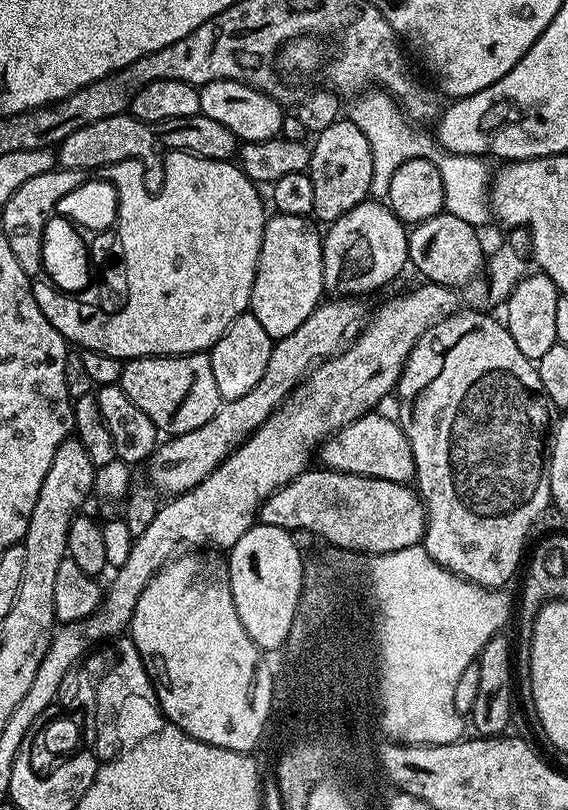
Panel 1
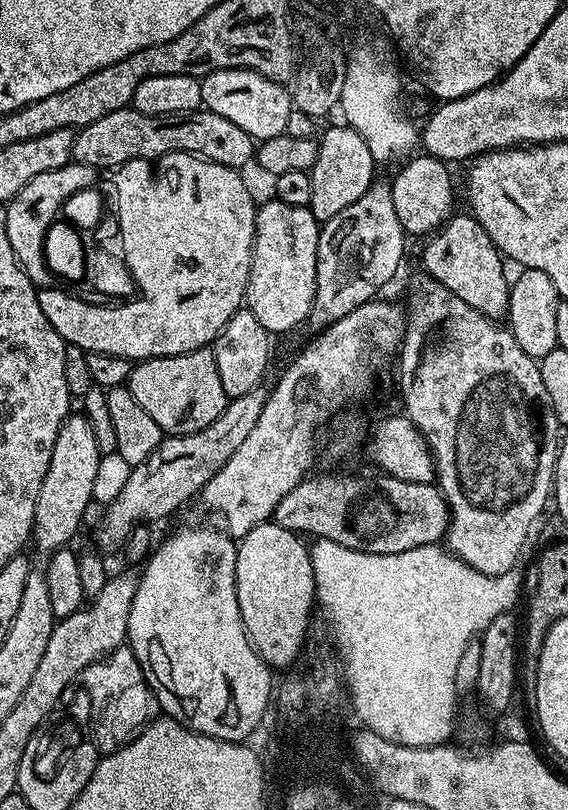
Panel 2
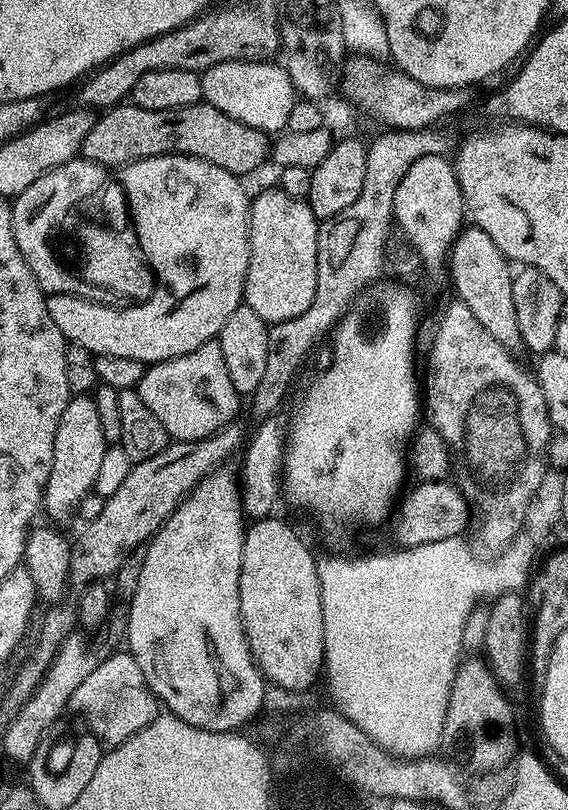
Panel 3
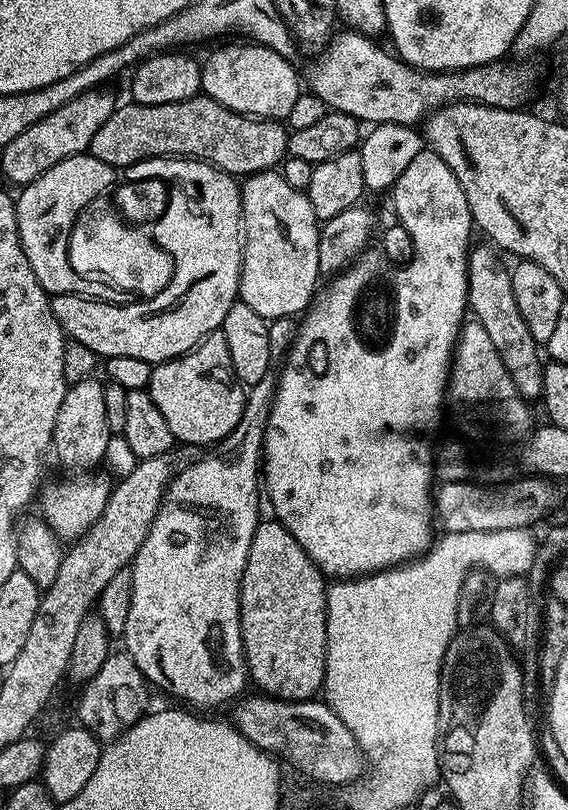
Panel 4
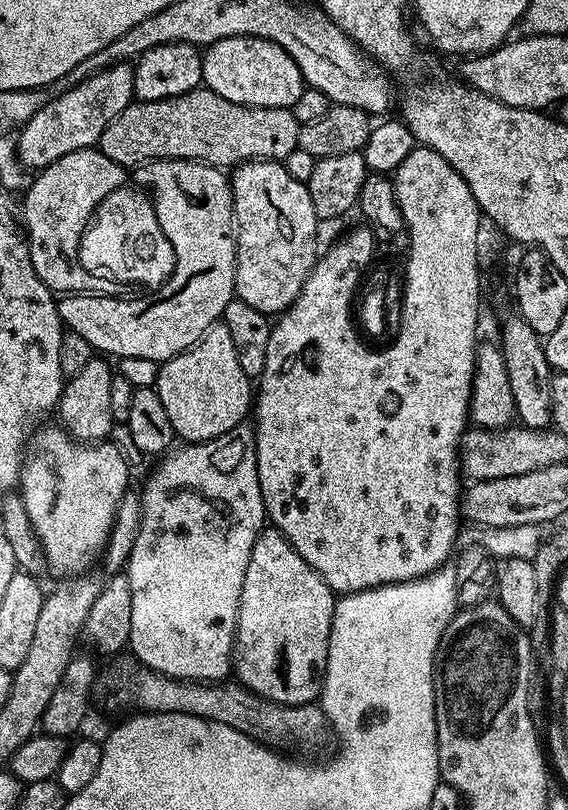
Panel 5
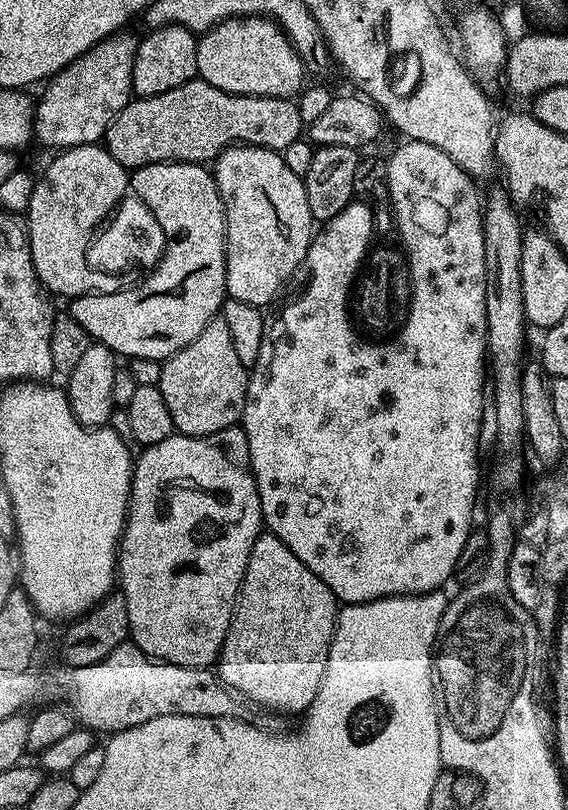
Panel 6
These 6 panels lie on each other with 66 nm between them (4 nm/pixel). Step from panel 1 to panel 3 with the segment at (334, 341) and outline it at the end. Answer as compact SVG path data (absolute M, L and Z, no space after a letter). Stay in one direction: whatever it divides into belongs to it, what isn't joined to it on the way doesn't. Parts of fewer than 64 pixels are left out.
M233 422L222 426L217 432L201 440L169 442L162 454L154 454L154 458L133 463L122 486L118 486L114 494L107 496L102 511L83 525L85 528L81 530L80 537L75 537L72 545L71 583L83 586L97 578L115 577L122 562L126 562L135 548L147 545L168 521L170 514L174 514L184 497L197 484L201 484L204 477L221 467L227 461L224 459L236 447L241 447L245 436L238 425L239 423Z

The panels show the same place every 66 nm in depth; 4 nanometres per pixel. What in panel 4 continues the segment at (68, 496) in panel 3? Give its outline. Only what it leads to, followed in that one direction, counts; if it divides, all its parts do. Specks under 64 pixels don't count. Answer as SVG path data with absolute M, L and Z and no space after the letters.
M99 379L83 380L77 384L69 384L62 398L62 407L58 410L58 418L54 418L54 434L52 448L60 459L60 464L72 474L80 474L92 470L97 463L103 461L106 454L106 442L114 433L106 422L106 394L104 384Z

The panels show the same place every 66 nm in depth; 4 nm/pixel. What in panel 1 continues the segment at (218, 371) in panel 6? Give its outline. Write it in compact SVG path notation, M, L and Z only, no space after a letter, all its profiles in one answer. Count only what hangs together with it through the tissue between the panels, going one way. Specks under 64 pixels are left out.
M191 352L188 356L143 356L129 360L120 374L119 386L126 390L126 398L130 398L130 402L134 402L138 410L143 410L150 422L154 422L157 430L168 432L164 434L169 437L181 436L190 430L198 430L198 426L206 426L222 403L218 386L214 383L214 372L210 370L210 358L203 352Z

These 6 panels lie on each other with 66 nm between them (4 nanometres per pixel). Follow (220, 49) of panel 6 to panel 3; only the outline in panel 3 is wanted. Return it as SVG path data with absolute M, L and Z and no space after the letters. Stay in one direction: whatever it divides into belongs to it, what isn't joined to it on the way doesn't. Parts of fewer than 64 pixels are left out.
M272 60L218 62L218 66L210 66L202 73L200 81L203 103L214 106L214 110L222 110L222 114L246 126L254 126L254 130L269 134L279 134L287 129L290 110L294 110L298 99L288 69L283 63Z

